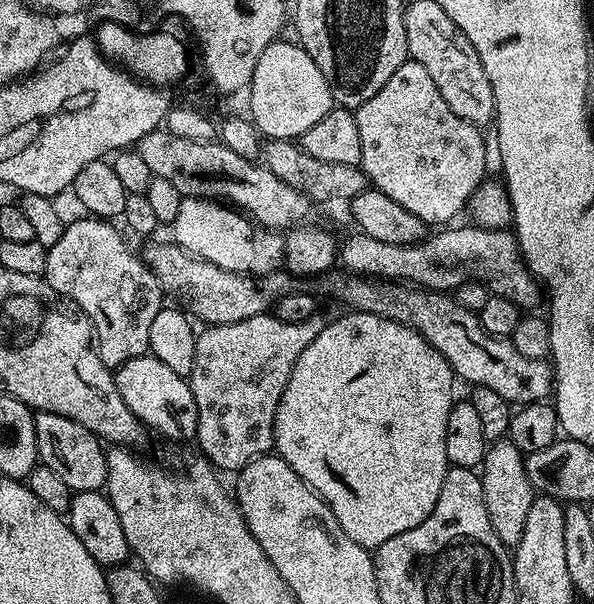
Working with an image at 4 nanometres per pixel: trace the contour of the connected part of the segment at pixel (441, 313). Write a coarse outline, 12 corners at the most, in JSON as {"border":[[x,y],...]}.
{"border":[[323,274],[349,310],[418,331],[469,386],[513,407],[553,392],[547,360],[490,335],[455,296]]}

